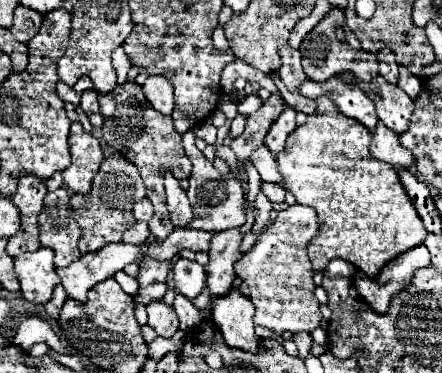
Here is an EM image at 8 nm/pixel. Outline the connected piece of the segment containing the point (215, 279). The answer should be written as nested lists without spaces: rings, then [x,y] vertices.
[[[239,229],[215,233],[215,237],[211,241],[209,263],[205,267],[205,271],[207,271],[205,285],[209,289],[211,299],[223,297],[231,291],[231,285],[235,279],[233,265],[241,257],[241,253],[239,253],[241,239],[243,239],[243,235],[239,233]]]

